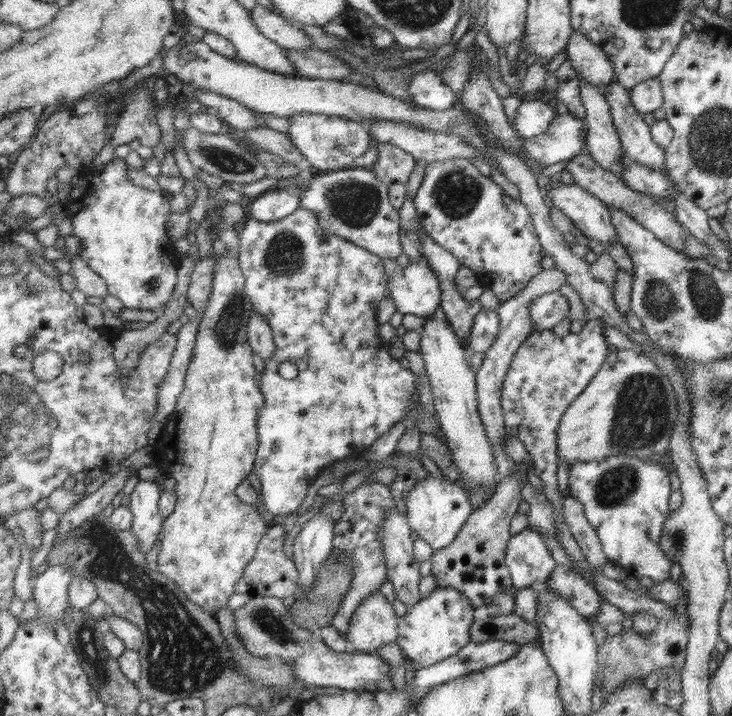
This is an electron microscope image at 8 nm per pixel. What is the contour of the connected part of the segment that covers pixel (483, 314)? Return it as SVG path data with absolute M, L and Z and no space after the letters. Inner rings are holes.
M482 307L477 313L471 336L468 338L469 353L483 352L492 347L501 330L500 313L495 309Z

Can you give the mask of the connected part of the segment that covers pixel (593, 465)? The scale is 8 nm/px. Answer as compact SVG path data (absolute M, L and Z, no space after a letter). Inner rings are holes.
M612 454L597 461L574 462L570 465L568 486L569 496L583 503L588 522L597 530L609 561L617 564L626 572L626 576L640 578L647 576L654 583L667 580L671 563L661 552L660 535L664 531L665 518L669 516L667 496L669 484L667 470L652 461L643 461L637 456Z

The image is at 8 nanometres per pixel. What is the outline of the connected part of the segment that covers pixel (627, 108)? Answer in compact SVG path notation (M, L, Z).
M620 81L605 90L624 156L651 170L660 170L664 167L665 150L653 143L649 127L629 100L628 90L621 88Z

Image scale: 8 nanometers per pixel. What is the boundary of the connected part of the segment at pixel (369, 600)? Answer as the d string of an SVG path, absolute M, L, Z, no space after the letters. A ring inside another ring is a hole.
M376 590L361 603L346 634L351 649L359 653L373 653L400 635L399 619L387 598Z

